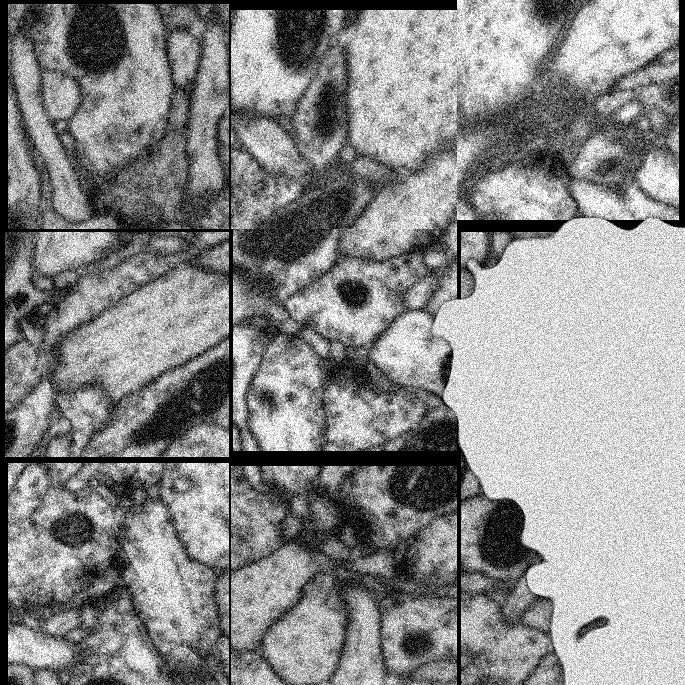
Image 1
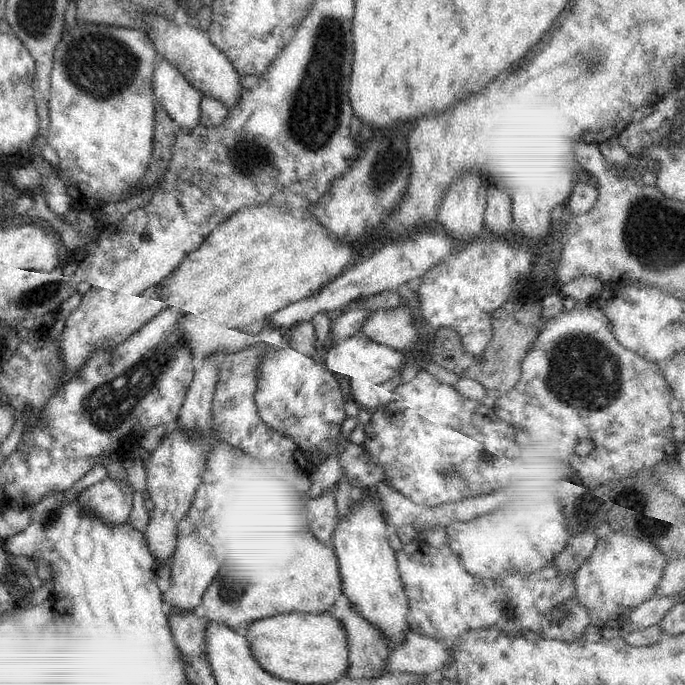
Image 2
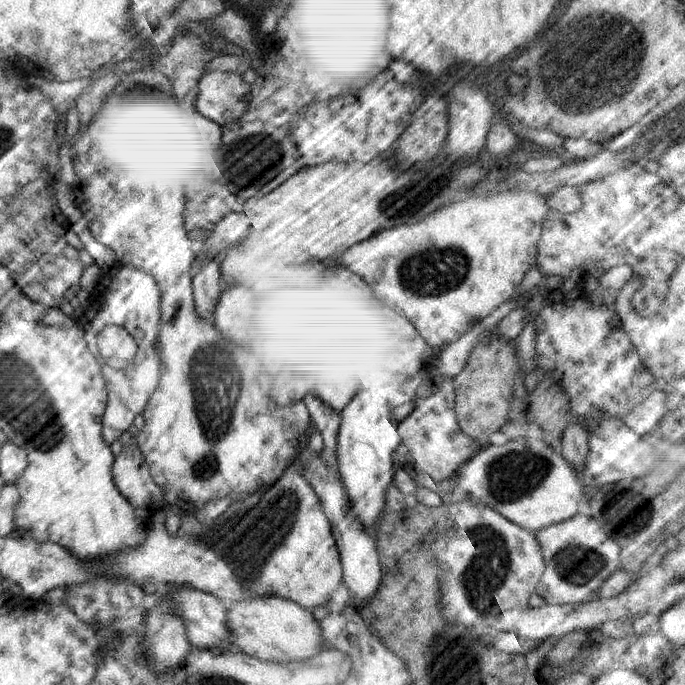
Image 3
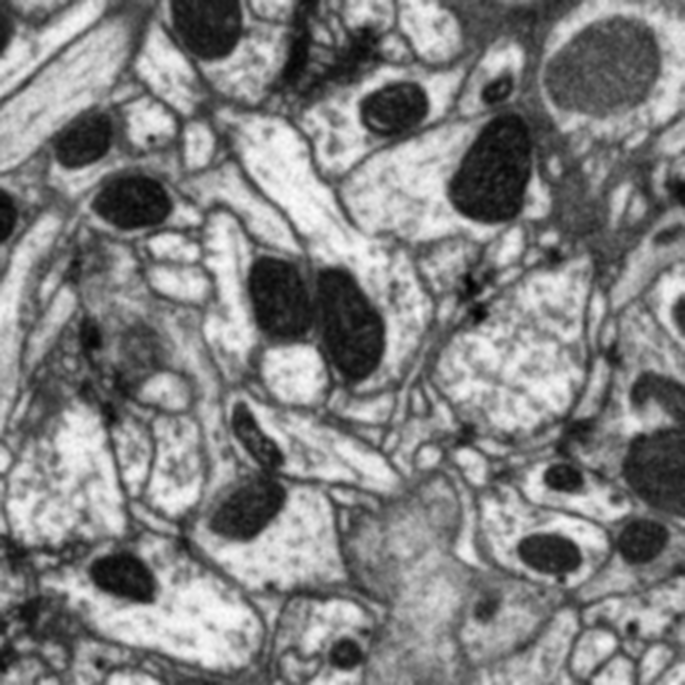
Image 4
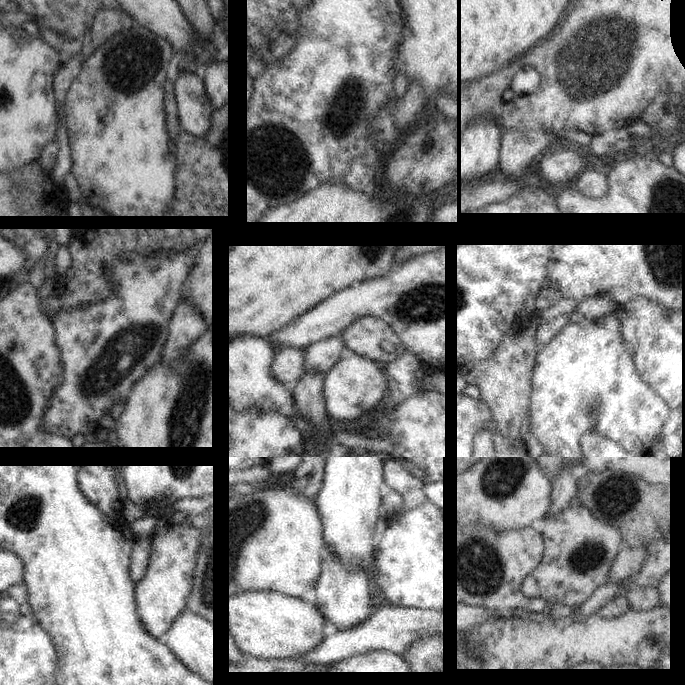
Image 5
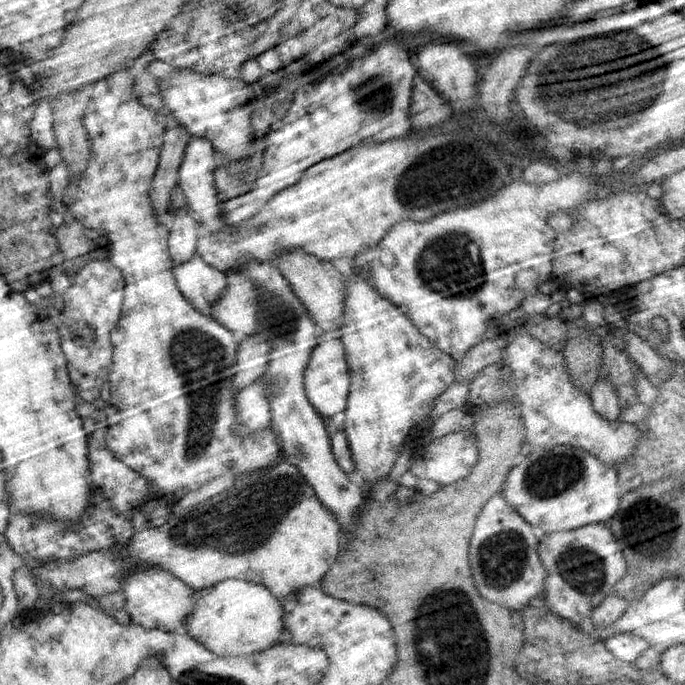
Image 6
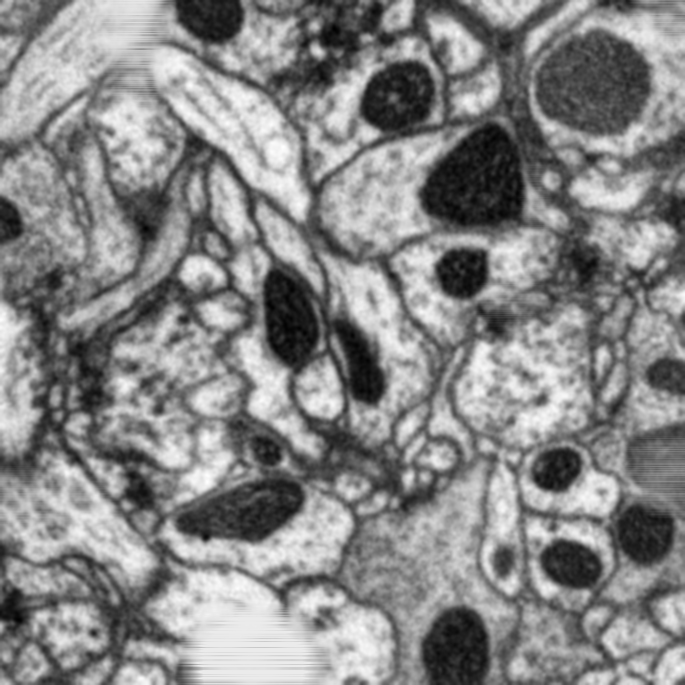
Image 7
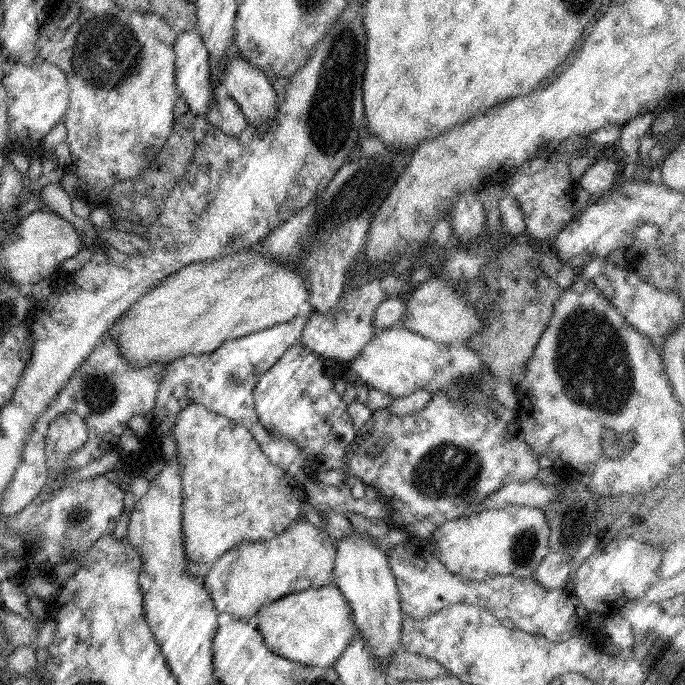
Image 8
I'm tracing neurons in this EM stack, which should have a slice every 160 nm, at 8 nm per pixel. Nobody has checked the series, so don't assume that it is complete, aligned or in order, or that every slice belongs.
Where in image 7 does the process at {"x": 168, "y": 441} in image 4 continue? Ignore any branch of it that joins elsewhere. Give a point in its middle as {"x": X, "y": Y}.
{"x": 157, "y": 490}

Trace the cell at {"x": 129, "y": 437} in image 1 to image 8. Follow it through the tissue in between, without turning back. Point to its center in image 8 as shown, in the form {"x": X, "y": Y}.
{"x": 221, "y": 381}

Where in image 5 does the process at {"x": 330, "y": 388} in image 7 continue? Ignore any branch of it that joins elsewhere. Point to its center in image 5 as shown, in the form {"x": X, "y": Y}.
{"x": 355, "y": 385}

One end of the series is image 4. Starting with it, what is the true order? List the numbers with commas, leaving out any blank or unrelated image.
4, 7, 6, 3, 5, 2, 8, 1

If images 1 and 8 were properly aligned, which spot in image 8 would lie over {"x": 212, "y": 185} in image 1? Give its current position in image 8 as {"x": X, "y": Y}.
{"x": 217, "y": 186}

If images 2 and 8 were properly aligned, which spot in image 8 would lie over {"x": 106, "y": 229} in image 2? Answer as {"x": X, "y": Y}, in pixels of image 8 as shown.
{"x": 107, "y": 231}

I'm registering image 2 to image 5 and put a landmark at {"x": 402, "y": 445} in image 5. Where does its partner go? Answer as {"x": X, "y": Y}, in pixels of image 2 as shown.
{"x": 409, "y": 436}

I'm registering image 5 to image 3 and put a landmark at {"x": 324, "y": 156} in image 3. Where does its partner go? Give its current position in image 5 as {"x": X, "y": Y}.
{"x": 343, "y": 161}

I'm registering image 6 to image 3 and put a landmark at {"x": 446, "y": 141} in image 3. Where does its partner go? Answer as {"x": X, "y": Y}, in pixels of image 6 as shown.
{"x": 441, "y": 134}

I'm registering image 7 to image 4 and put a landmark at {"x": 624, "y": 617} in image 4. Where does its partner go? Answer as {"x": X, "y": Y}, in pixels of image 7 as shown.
{"x": 624, "y": 635}

